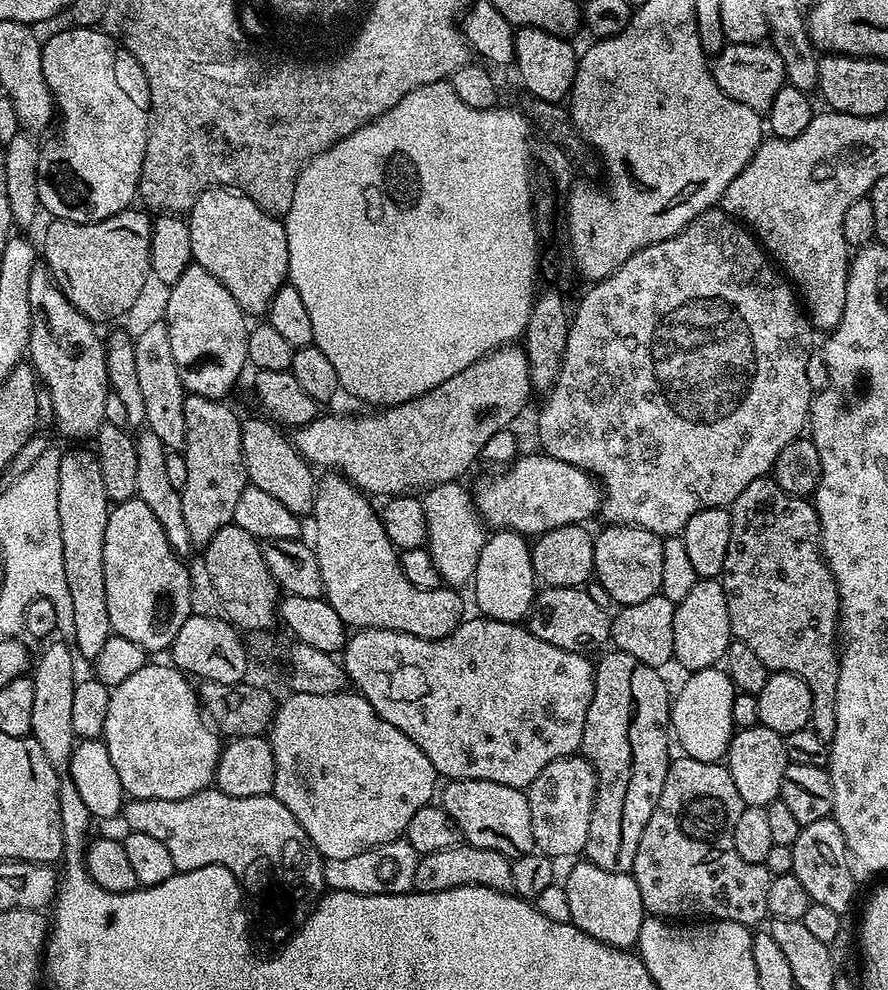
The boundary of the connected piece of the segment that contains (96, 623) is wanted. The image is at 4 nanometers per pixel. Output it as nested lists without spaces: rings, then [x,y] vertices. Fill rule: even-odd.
[[[72,446],[69,452],[65,451],[60,458],[58,470],[58,526],[62,526],[62,562],[66,562],[66,586],[70,589],[70,599],[74,605],[74,634],[71,639],[76,643],[76,648],[88,659],[95,661],[98,654],[102,654],[102,646],[114,635],[110,624],[110,610],[106,608],[106,570],[104,569],[104,547],[106,546],[106,522],[110,511],[110,501],[106,494],[106,485],[102,482],[102,466],[98,466],[98,458],[95,451],[88,446]]]

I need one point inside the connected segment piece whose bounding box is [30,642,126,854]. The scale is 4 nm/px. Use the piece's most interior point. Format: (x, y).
(94, 777)

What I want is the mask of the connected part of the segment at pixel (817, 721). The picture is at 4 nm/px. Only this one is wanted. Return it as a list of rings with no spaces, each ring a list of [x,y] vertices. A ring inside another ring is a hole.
[[[759,476],[757,480],[750,482],[750,486],[746,486],[746,490],[742,490],[742,494],[738,494],[738,498],[730,506],[730,511],[732,514],[730,546],[726,550],[722,583],[726,594],[726,606],[730,610],[730,626],[733,637],[746,642],[746,646],[750,646],[750,650],[754,650],[754,654],[758,654],[758,658],[762,658],[762,662],[772,672],[789,672],[798,678],[802,678],[802,682],[806,682],[806,686],[810,686],[810,694],[812,695],[812,723],[810,727],[816,731],[818,738],[831,742],[836,729],[836,691],[838,690],[838,670],[840,669],[840,649],[838,647],[840,595],[836,589],[836,580],[828,569],[828,563],[824,560],[824,552],[820,548],[820,523],[818,522],[816,505],[811,499],[803,496],[786,494],[786,490],[782,490],[782,486],[778,486],[775,480],[768,476]]]

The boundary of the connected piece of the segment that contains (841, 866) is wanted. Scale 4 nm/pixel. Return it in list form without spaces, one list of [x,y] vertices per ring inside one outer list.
[[[819,820],[801,827],[798,838],[792,844],[794,866],[791,872],[802,882],[812,903],[827,906],[844,914],[856,896],[856,880],[852,877],[854,865],[848,854],[846,838],[835,820]]]

